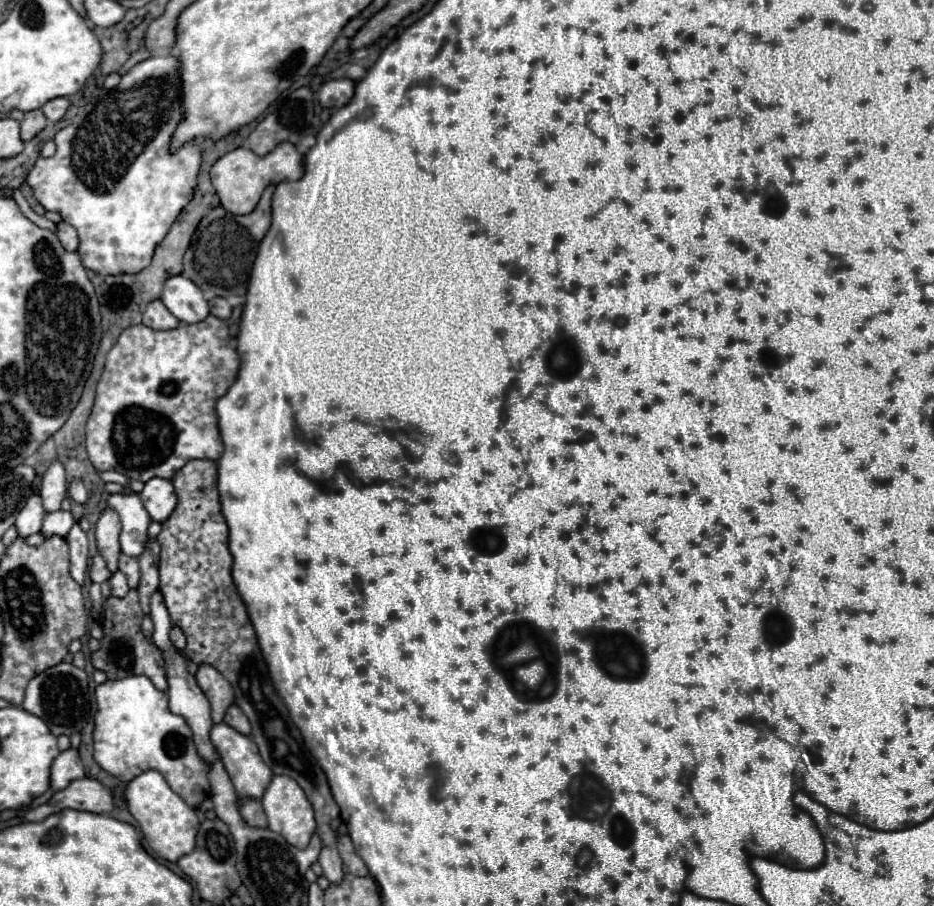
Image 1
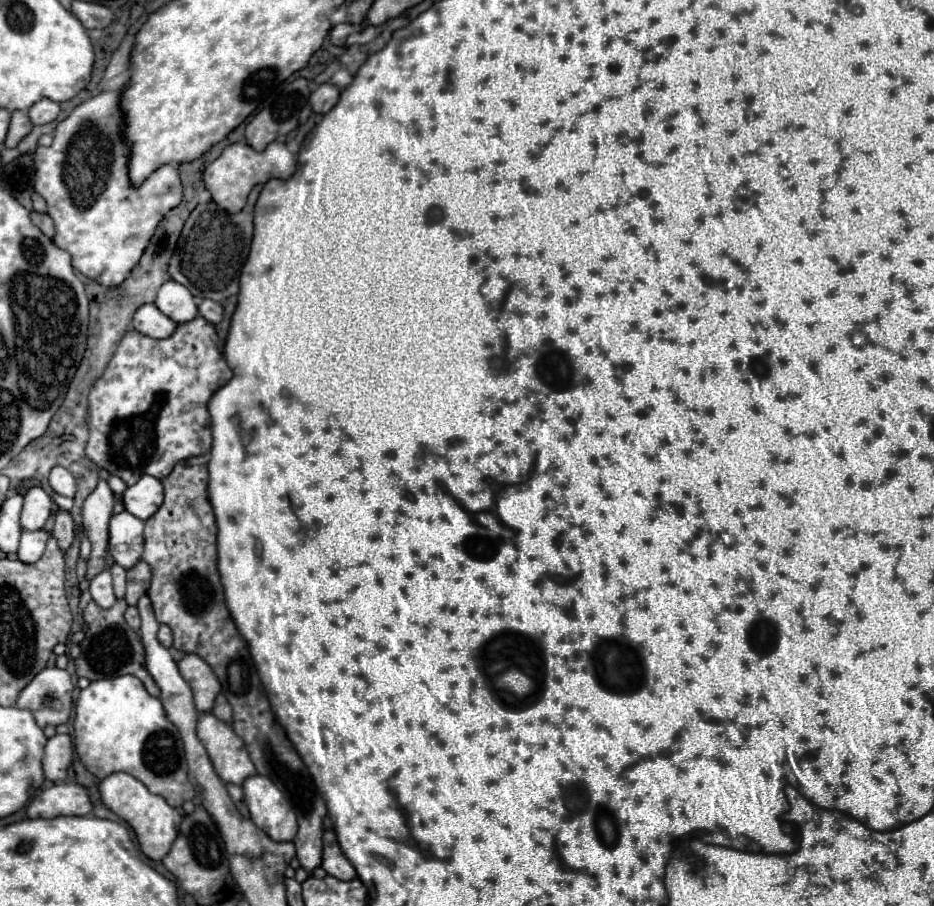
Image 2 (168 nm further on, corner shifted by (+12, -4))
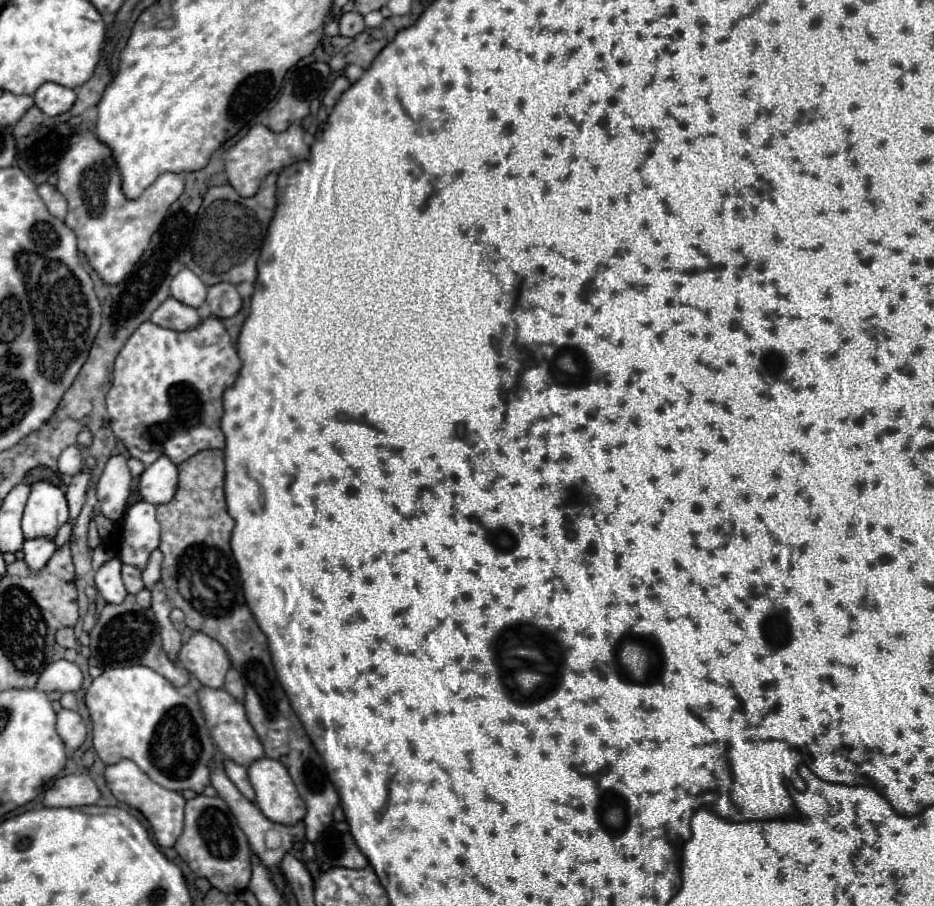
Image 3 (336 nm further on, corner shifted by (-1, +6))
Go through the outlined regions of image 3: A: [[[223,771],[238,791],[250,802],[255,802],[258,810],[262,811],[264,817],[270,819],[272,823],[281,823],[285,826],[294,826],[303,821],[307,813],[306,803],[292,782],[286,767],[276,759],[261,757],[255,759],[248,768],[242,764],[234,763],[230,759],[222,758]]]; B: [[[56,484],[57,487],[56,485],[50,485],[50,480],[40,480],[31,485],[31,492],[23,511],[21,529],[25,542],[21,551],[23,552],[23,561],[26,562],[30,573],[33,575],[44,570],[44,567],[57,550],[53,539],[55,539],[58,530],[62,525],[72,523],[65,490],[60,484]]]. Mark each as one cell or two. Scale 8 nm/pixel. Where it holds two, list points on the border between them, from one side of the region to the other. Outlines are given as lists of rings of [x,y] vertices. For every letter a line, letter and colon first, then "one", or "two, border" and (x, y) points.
A: two, border (247, 768), (246, 774), (253, 789), (255, 801)
B: two, border (25, 540), (36, 537), (52, 540)

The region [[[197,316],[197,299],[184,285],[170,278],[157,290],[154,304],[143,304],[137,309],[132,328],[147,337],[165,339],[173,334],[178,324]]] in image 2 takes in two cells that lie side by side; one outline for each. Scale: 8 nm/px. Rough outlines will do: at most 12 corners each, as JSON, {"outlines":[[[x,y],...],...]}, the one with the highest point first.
{"outlines":[[[177,281],[157,290],[154,305],[177,324],[198,316],[198,301]],[[152,303],[139,307],[132,328],[153,339],[177,325]]]}

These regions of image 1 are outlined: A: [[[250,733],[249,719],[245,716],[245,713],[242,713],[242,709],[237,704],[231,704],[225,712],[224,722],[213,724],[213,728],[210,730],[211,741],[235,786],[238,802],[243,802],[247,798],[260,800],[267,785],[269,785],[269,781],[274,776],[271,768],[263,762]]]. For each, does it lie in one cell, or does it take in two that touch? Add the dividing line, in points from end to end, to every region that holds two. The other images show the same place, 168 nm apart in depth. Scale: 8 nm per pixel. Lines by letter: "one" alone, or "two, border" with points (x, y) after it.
A: two, border (223, 722), (236, 729), (249, 736)

